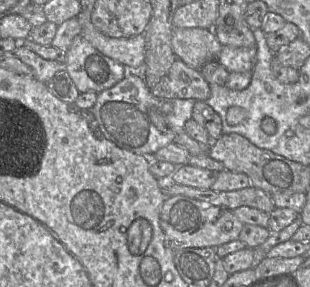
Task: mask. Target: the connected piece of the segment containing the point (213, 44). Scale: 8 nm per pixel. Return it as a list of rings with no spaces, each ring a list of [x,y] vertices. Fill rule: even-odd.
[[[203,28],[173,29],[171,46],[178,59],[197,70],[207,62],[216,60],[222,48],[213,30]]]

